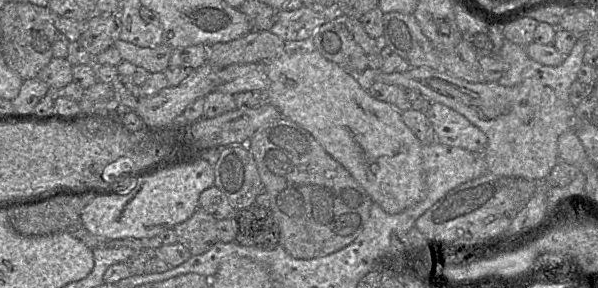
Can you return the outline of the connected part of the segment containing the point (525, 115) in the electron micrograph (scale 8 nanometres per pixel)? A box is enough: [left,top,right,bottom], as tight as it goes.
[350,67,574,181]

